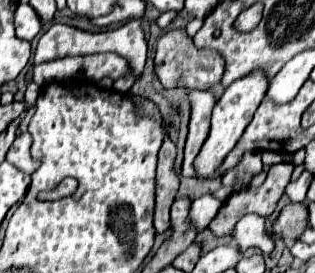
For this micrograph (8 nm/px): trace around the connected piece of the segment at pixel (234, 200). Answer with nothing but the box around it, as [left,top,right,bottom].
[209,163,293,235]

